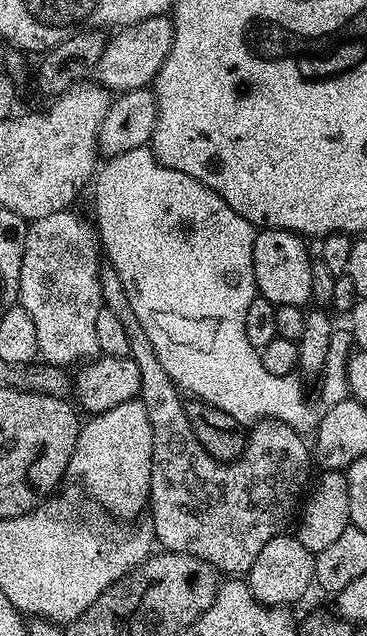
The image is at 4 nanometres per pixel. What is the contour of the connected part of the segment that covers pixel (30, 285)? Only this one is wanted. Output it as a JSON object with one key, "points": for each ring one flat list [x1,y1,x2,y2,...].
{"points":[[73,211,47,215,28,226,17,295,20,308,25,309,27,315,31,315,31,323,35,323,37,352,42,362,70,367,98,356,95,318,103,302,99,283,102,266,97,265,97,253,99,257,90,222,88,225]]}

